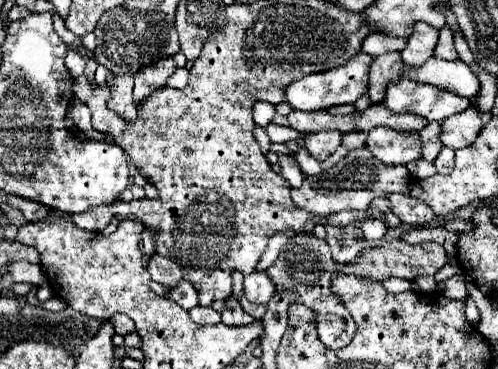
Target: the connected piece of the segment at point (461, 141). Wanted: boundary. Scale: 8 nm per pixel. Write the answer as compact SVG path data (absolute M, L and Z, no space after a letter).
M472 104L460 114L454 114L452 118L446 118L442 122L442 144L452 150L472 146L480 130L482 130L482 114Z

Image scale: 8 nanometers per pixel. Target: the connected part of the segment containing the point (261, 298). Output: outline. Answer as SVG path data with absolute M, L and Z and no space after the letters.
M252 272L244 276L244 296L254 304L268 304L274 294L272 282L266 278L264 272Z

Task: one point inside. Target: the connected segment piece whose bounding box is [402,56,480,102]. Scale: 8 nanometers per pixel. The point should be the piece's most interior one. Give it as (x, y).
(455, 76)

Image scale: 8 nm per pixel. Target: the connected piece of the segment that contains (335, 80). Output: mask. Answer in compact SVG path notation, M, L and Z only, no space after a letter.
M358 52L356 56L352 56L346 64L326 70L326 72L316 72L316 74L308 74L296 82L292 82L284 94L286 94L286 102L294 108L294 110L320 110L320 108L332 108L338 104L352 104L356 102L366 90L368 90L368 62L372 62L370 54Z

